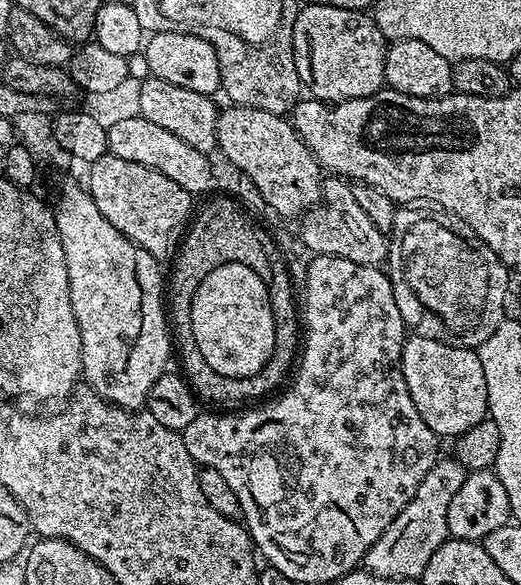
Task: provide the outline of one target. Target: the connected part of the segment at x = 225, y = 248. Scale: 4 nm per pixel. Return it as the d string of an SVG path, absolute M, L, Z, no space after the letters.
M219 195L216 201L209 202L200 213L198 210L192 216L183 240L174 254L175 266L172 267L171 273L169 269L169 280L165 285L165 305L169 310L169 325L173 330L173 341L177 346L177 361L179 357L180 365L178 368L204 406L222 407L227 411L258 402L260 399L270 398L284 384L283 379L285 379L285 369L267 369L267 373L257 371L249 375L247 378L250 379L251 385L231 385L231 377L221 375L221 371L213 371L213 367L205 363L205 355L201 355L197 347L197 339L193 339L191 300L201 279L205 279L209 271L225 263L241 263L257 271L259 277L267 279L271 276L269 255L262 246L262 236L259 233L255 234L255 229L250 223L252 224L248 214L226 195Z

